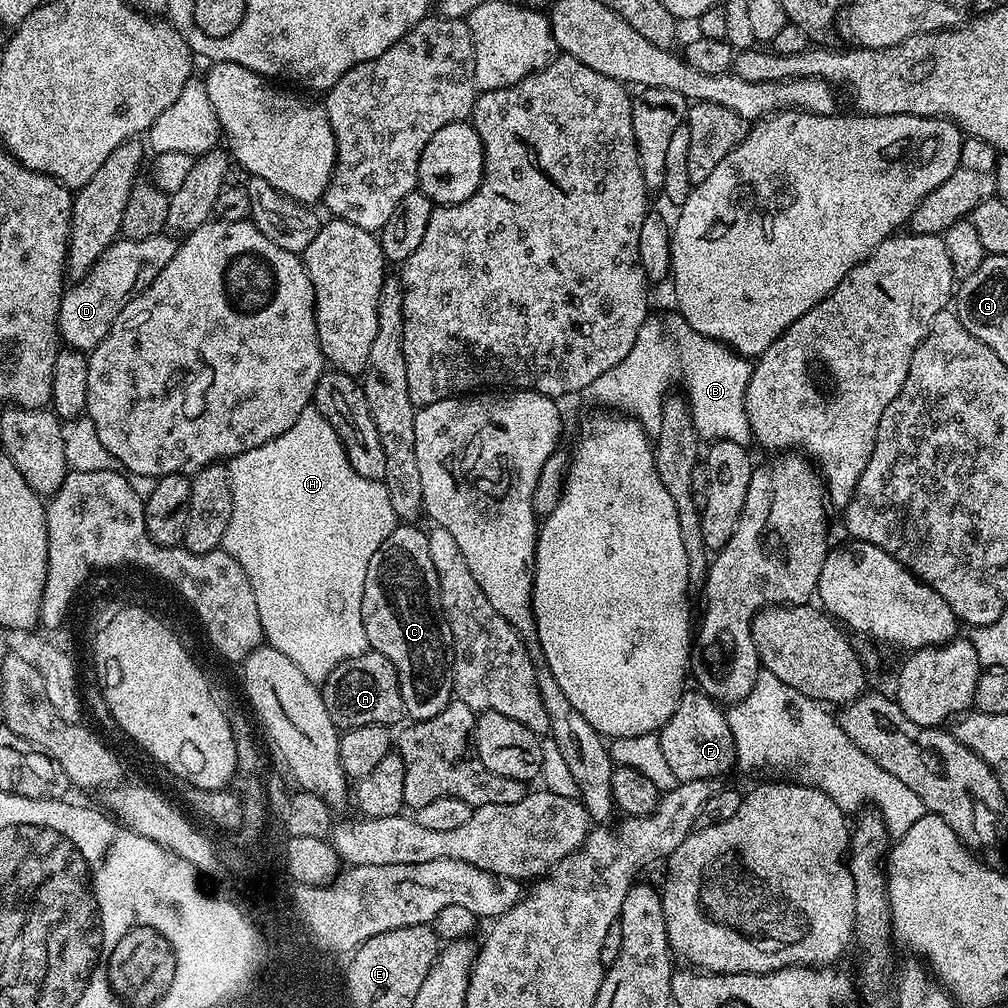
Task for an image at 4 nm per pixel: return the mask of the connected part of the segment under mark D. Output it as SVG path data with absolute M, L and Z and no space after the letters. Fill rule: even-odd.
M168 234L151 236L150 238L142 238L141 240L125 240L120 238L117 239L115 244L111 244L100 255L98 262L94 262L91 270L73 283L76 284L73 288L72 285L65 287L64 295L60 298L60 309L58 310L58 318L56 319L59 339L67 347L85 354L97 348L102 342L102 338L108 336L110 326L114 322L114 318L118 318L122 306L126 306L126 302L130 302L135 296L146 291L154 282L154 278L158 278L158 274L162 274L166 262L170 262L170 258L174 258L178 244L177 241L174 242L171 238L173 239Z

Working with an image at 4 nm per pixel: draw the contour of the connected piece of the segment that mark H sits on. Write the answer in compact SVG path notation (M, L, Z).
M309 406L298 414L298 422L286 430L286 434L278 434L270 442L258 446L254 450L246 450L242 454L231 457L227 461L228 477L232 487L232 509L230 510L230 526L226 526L226 534L222 545L223 551L231 554L242 566L246 578L252 587L254 602L258 606L258 618L262 622L264 640L274 650L282 650L306 678L314 682L322 682L342 662L346 662L355 656L361 656L369 651L366 630L362 626L362 594L366 586L366 570L370 566L370 558L374 558L374 550L390 538L392 531L398 527L398 521L394 514L394 506L390 506L390 494L386 490L383 480L371 480L362 478L354 466L350 466L344 444L338 438L334 426L322 418L320 411L315 406Z

